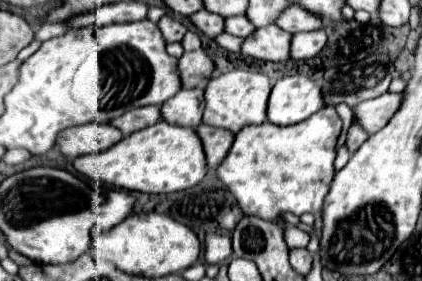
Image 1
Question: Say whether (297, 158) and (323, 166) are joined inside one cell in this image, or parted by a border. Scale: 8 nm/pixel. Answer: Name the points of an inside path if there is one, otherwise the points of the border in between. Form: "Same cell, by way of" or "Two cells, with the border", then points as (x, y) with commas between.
Same cell, by way of (325, 164)

